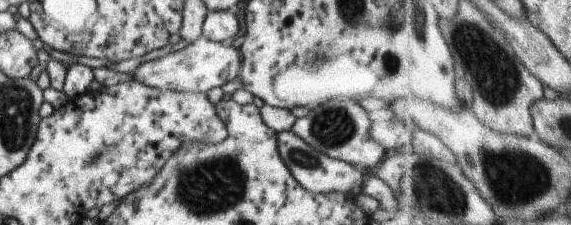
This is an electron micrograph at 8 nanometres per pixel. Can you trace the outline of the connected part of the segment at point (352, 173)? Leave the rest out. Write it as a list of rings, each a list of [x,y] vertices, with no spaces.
[[[291,130],[277,133],[277,141],[281,160],[284,161],[292,176],[302,188],[315,193],[336,191],[349,196],[355,196],[361,192],[367,173],[360,170],[357,166],[340,159],[333,159],[314,150]]]

